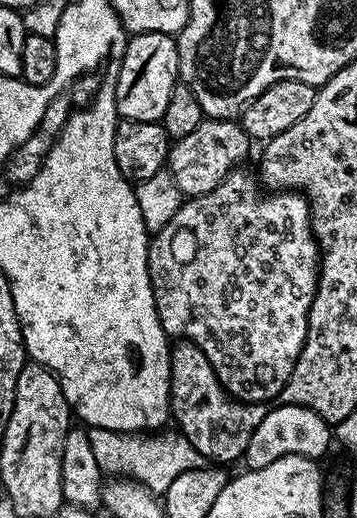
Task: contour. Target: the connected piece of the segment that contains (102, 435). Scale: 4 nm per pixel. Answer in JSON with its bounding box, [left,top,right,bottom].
[89,427,207,497]

